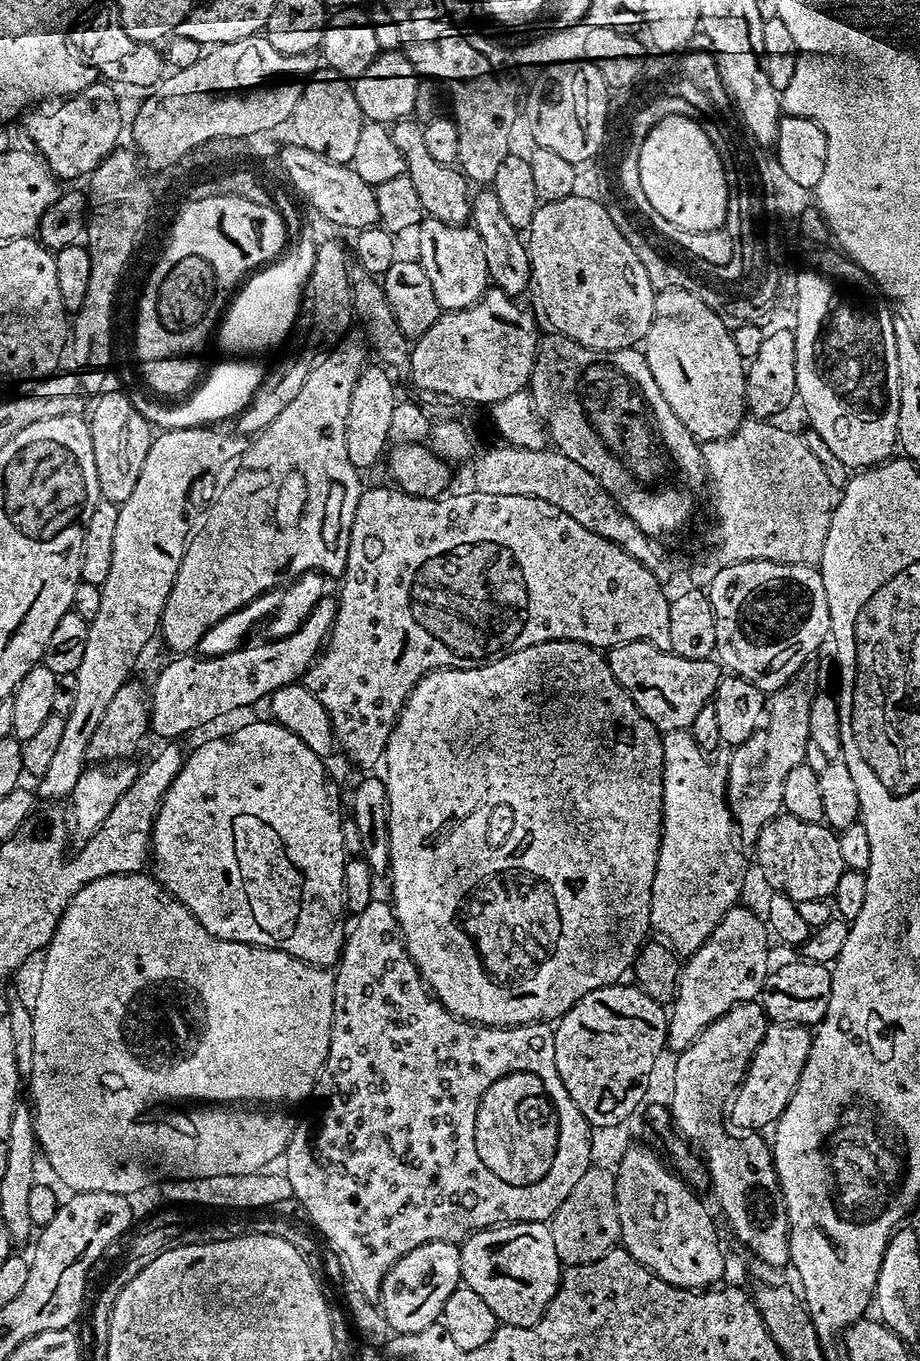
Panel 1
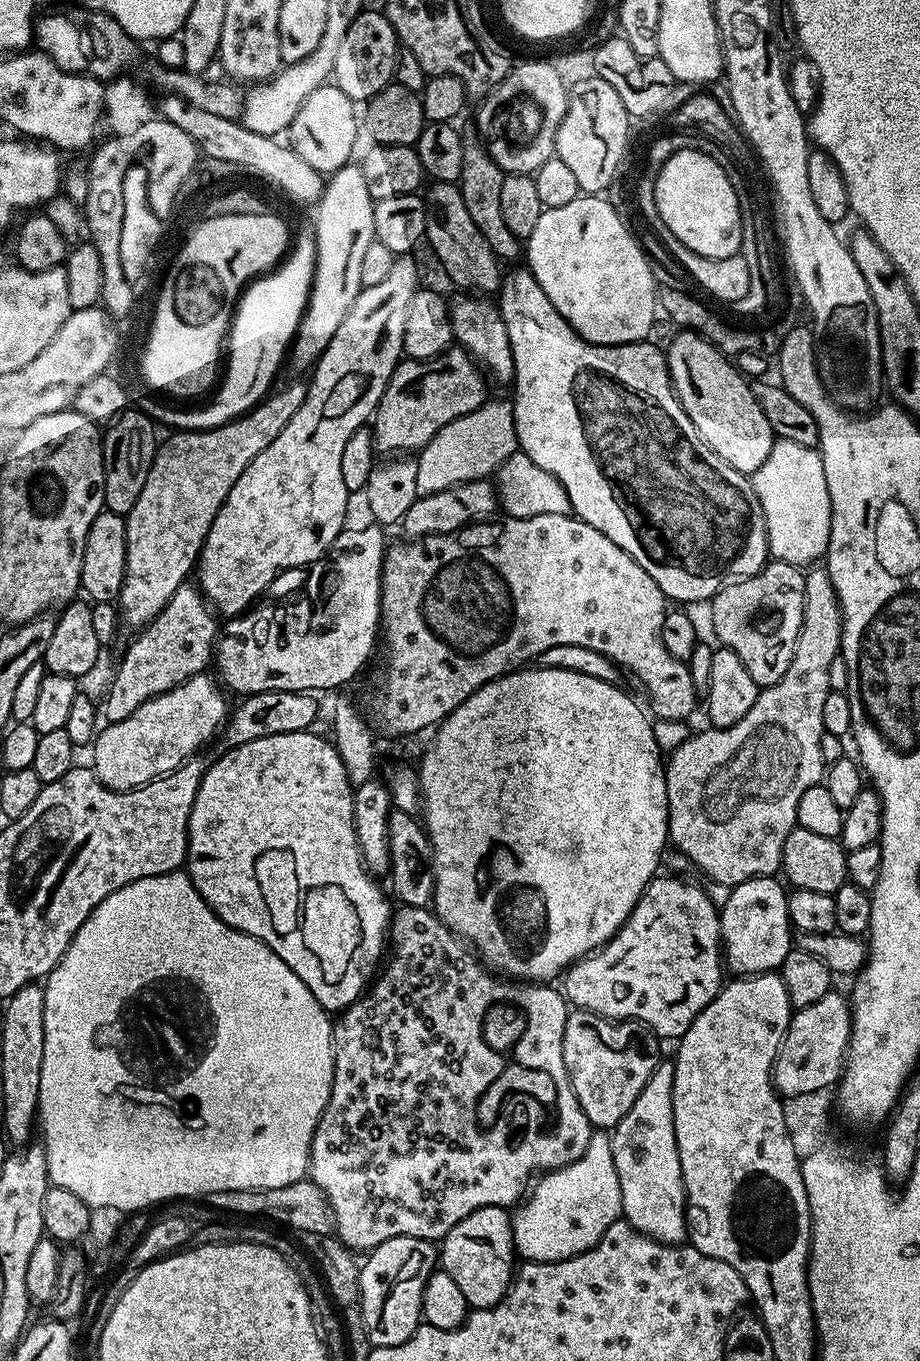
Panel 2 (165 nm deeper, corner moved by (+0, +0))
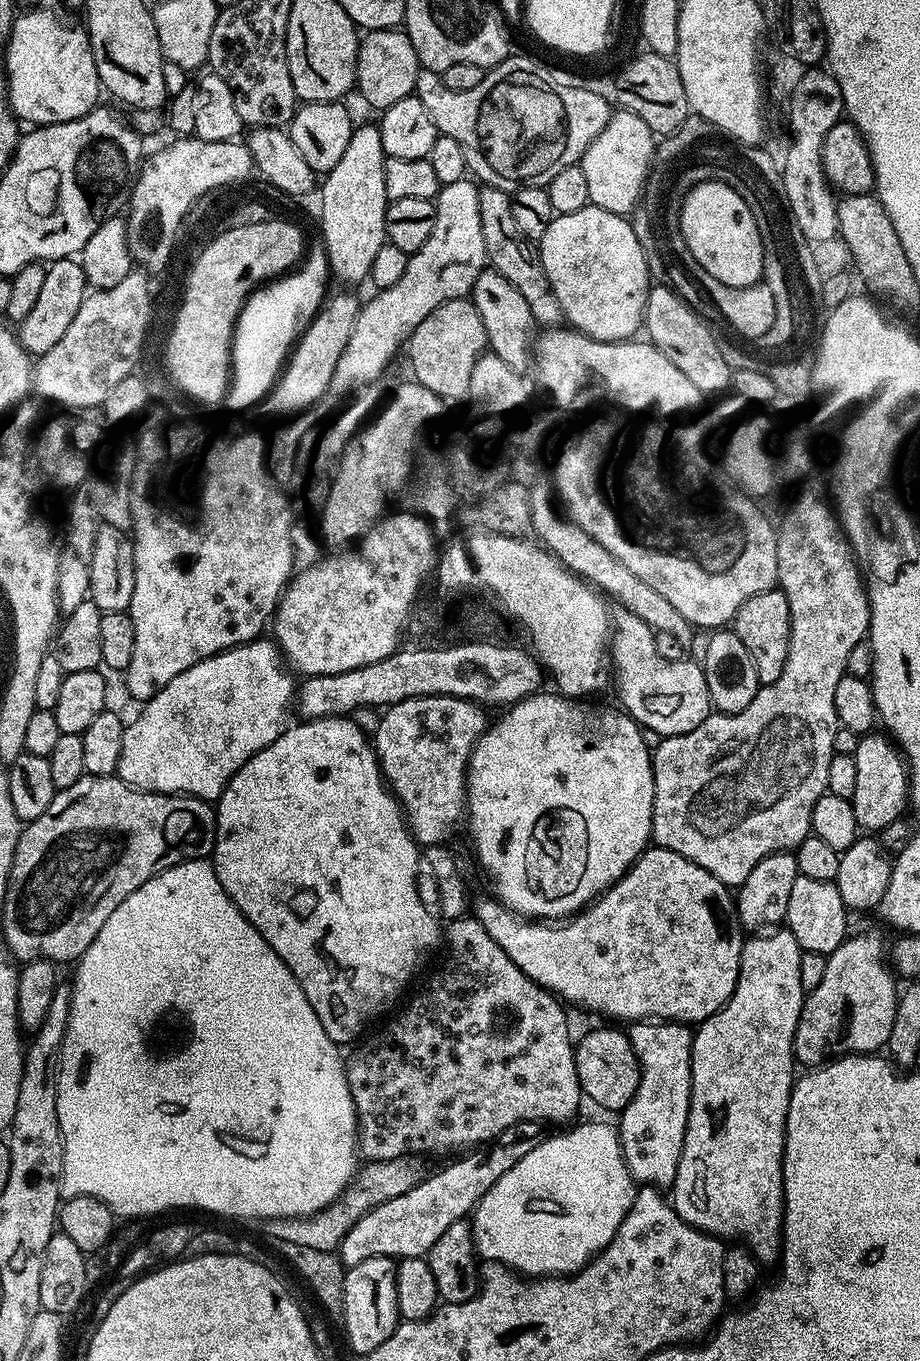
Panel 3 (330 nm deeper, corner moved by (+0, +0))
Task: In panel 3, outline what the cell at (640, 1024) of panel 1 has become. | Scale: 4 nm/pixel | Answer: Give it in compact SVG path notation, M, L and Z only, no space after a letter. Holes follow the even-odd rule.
M596 1028L585 1034L575 1045L576 1073L580 1079L580 1091L600 1108L619 1113L632 1101L640 1081L640 1063L632 1042L623 1031L616 1028Z

